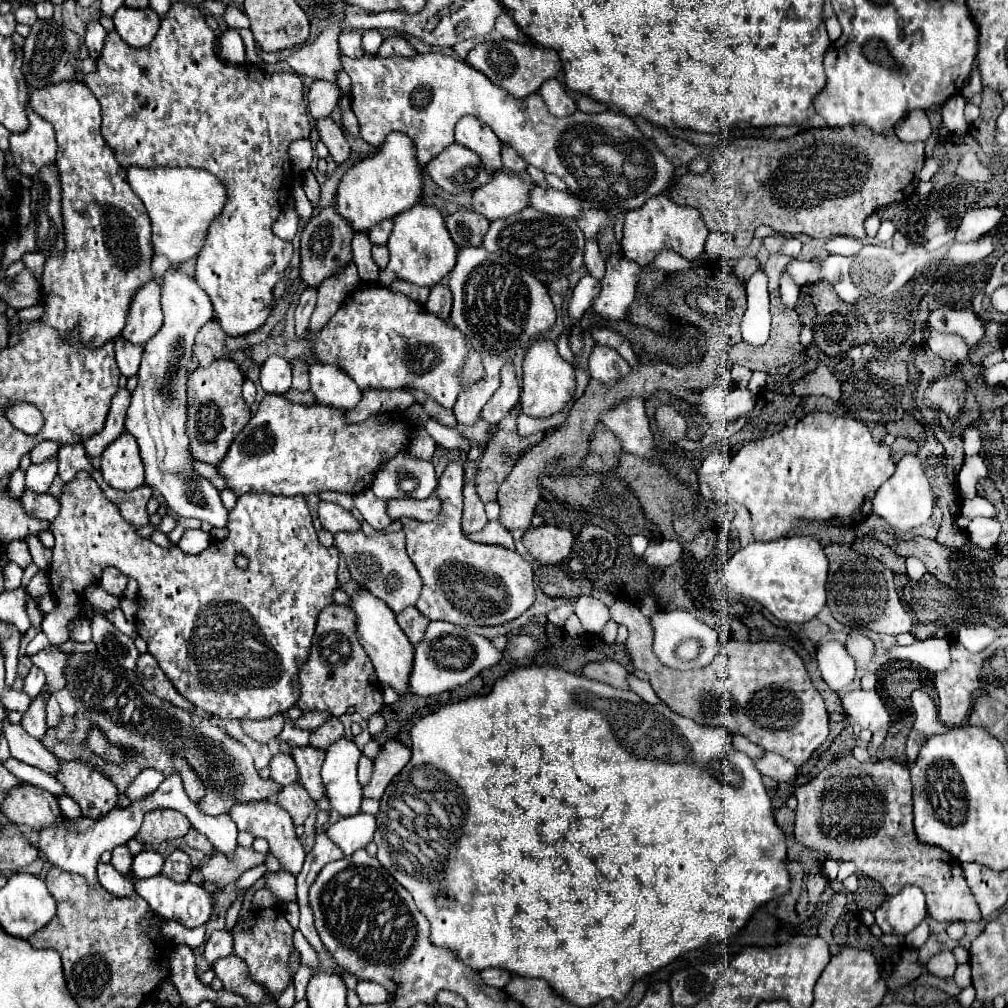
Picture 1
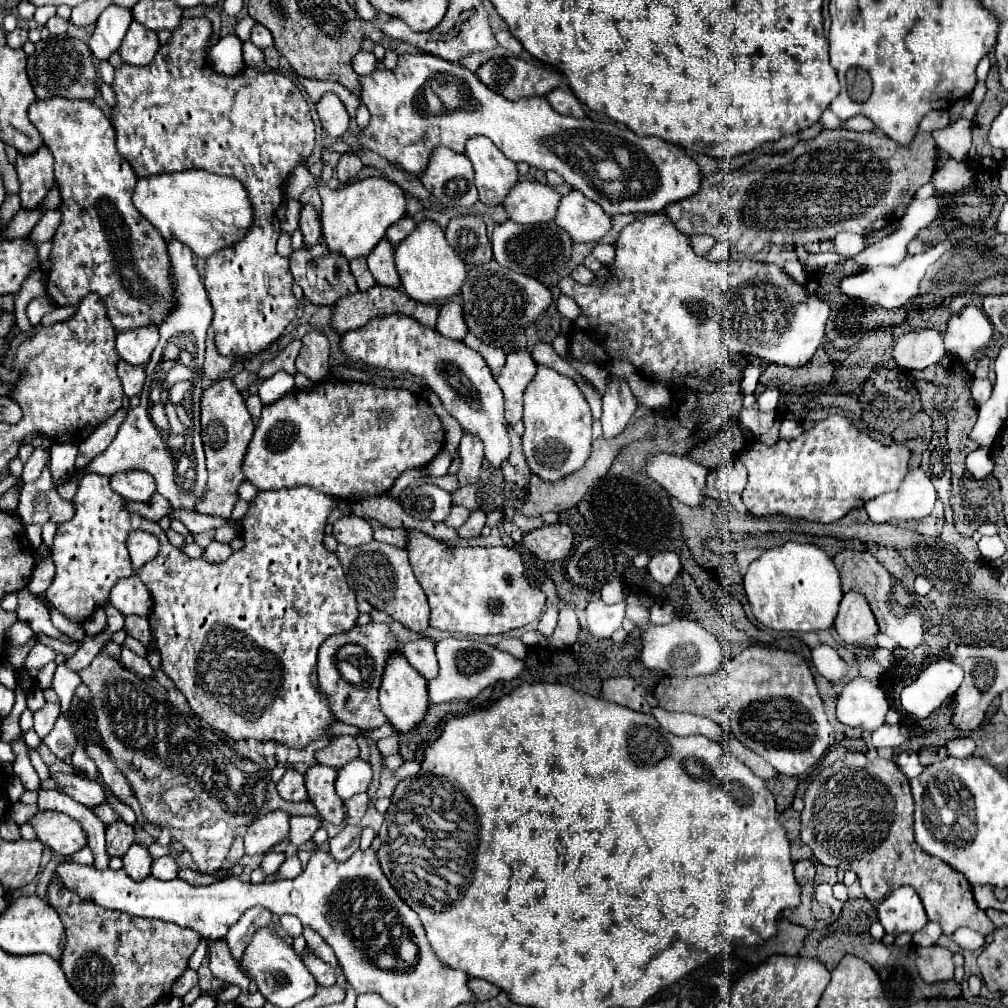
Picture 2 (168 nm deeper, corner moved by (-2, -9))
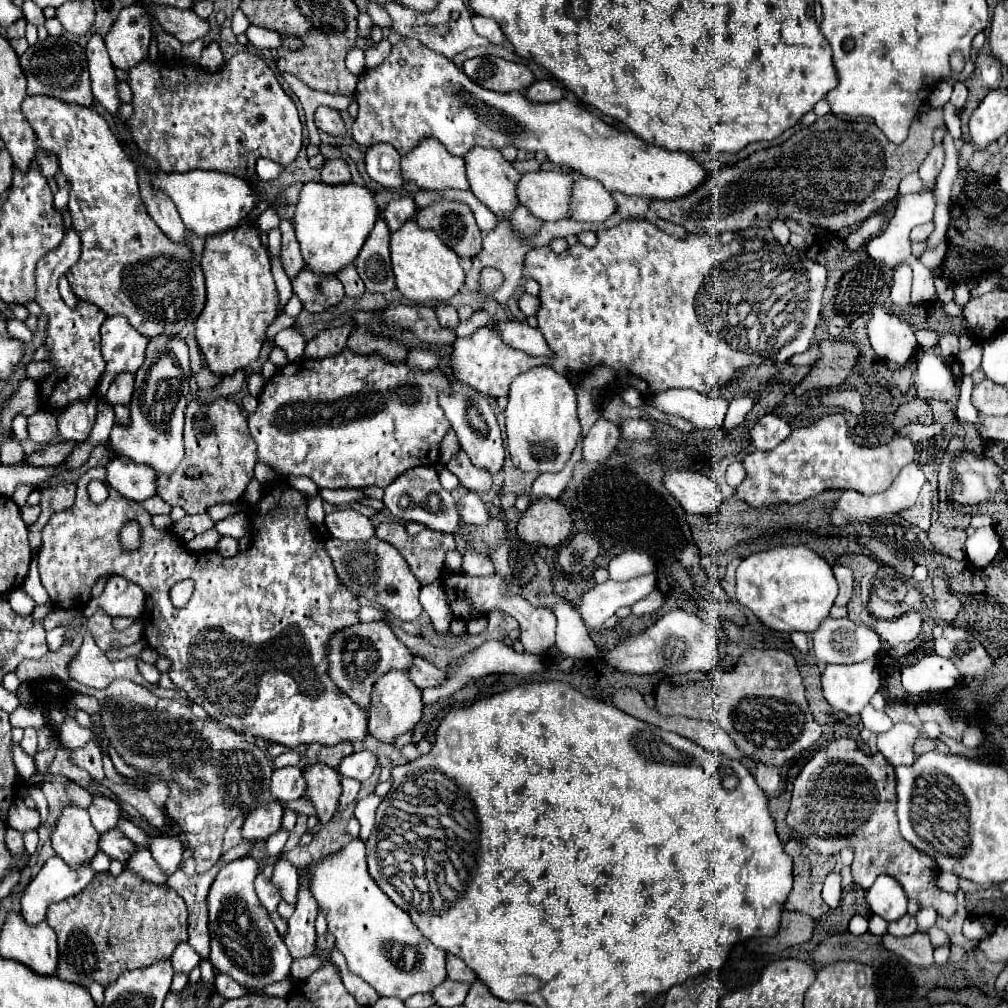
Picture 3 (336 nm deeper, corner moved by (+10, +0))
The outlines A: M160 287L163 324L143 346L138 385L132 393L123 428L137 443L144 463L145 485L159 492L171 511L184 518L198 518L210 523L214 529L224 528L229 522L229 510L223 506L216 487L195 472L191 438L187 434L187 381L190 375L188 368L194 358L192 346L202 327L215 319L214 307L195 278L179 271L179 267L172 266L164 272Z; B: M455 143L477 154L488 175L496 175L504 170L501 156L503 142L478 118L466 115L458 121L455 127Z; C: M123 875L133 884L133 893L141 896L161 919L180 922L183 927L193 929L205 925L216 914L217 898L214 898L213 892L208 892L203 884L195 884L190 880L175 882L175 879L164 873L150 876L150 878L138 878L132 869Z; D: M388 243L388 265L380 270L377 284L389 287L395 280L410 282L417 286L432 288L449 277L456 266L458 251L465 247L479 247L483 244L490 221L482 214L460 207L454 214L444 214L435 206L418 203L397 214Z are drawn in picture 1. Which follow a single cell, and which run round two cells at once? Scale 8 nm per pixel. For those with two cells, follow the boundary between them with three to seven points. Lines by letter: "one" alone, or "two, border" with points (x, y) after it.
A: one
B: one
C: one
D: two, border (445, 214), (445, 226), (451, 240), (459, 248)

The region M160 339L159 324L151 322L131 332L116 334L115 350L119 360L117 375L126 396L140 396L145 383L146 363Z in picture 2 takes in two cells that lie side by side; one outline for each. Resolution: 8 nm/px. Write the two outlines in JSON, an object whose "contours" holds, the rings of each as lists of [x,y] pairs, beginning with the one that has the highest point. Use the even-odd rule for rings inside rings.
{"contours":[[[[151,322],[131,332],[117,333],[115,350],[123,362],[131,366],[146,366],[159,339],[159,324]]],[[[123,359],[118,360],[117,375],[122,383],[123,390],[126,396],[140,396],[145,383],[144,366],[131,366],[128,362],[123,362]]]]}

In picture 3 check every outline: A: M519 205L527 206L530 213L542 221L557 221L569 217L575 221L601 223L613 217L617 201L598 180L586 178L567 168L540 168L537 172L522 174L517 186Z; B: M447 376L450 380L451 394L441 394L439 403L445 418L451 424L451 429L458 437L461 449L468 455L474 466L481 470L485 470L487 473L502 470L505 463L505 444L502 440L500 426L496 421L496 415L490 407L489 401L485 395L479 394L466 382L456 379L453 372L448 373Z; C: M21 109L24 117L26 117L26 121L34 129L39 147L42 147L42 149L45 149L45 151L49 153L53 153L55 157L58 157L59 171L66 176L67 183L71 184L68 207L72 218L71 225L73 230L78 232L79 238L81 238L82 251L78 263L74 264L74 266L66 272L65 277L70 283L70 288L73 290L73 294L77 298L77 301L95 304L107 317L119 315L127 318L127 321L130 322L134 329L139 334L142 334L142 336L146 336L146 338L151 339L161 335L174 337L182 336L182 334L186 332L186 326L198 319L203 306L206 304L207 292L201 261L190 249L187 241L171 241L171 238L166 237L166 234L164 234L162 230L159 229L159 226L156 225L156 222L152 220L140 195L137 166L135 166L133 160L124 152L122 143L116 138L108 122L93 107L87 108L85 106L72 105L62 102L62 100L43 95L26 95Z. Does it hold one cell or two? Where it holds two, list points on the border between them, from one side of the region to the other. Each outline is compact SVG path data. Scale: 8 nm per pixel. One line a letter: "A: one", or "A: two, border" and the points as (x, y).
A: two, border (576, 174), (570, 195), (569, 216)
B: one
C: one

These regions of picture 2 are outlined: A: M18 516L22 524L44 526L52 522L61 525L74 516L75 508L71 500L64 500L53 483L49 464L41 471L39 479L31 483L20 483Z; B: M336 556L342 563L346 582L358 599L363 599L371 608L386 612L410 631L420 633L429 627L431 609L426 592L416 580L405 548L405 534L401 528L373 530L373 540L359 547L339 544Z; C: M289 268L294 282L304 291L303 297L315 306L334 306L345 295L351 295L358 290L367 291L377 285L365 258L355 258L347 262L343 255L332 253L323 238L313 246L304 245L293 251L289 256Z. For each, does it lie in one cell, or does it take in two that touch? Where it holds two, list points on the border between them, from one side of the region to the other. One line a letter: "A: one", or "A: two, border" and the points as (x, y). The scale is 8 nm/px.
A: one
B: two, border (373, 540), (389, 543), (404, 548)
C: two, border (349, 262), (348, 266), (358, 289)

